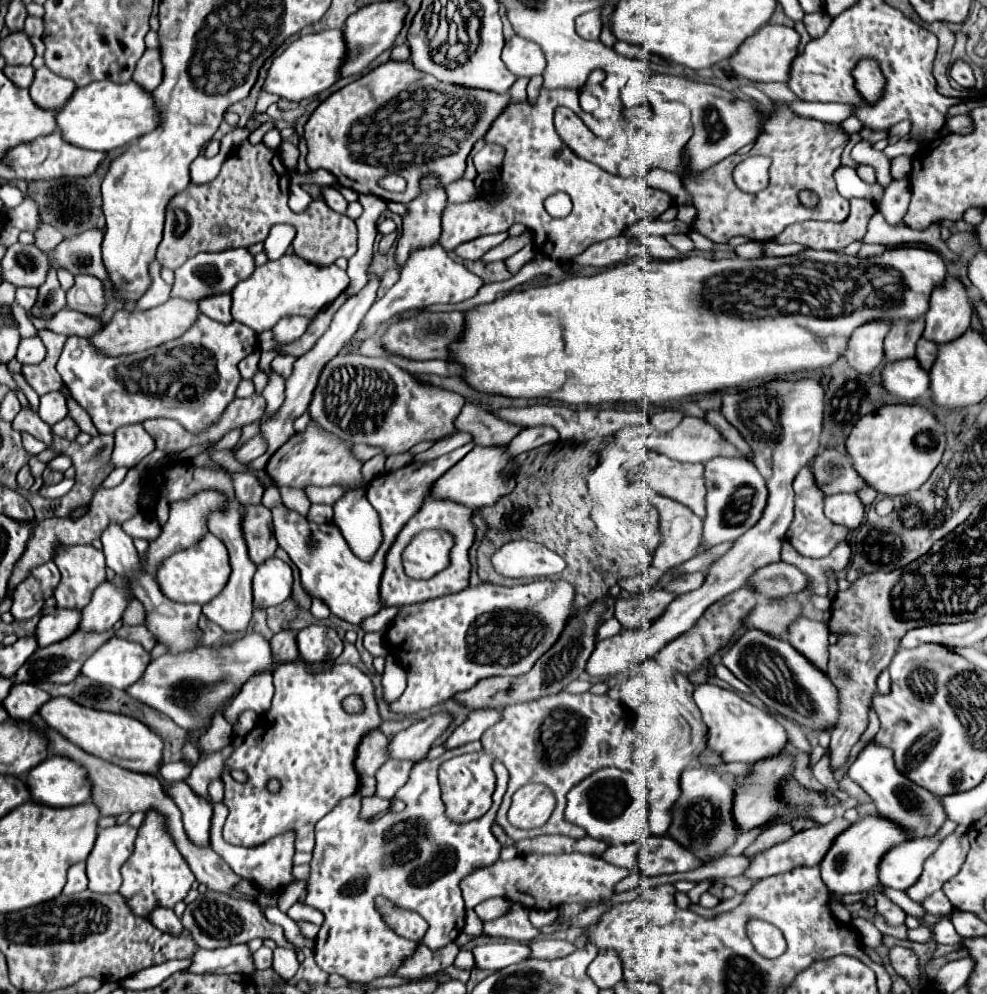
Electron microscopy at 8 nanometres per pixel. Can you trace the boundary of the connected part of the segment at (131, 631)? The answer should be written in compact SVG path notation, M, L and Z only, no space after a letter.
M122 625L116 635L120 635L120 639L128 639L128 641L136 641L140 643L144 649L154 649L154 635L144 627L144 625L138 625L138 627L130 627L130 625Z

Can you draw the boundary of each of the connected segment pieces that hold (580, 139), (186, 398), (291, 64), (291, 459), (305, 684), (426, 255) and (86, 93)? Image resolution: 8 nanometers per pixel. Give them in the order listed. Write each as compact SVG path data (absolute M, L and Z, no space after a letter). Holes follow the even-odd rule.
M676 101L664 103L660 109L654 109L654 111L662 111L662 115L656 117L656 121L650 125L650 129L646 129L646 131L640 129L640 131L632 131L632 133L622 131L622 133L612 135L610 139L596 137L584 125L584 121L568 107L556 107L554 125L556 125L556 131L560 133L560 137L564 139L564 143L568 143L568 147L578 157L600 165L602 169L606 169L612 175L632 177L632 175L646 175L650 169L664 169L664 171L676 173L680 179L686 179L688 171L682 167L680 153L682 153L684 145L688 143L688 139L692 137L690 111L688 111L688 107L684 107L682 103L676 103Z
M200 313L196 323L192 325L192 329L188 329L182 337L176 339L176 353L172 353L176 357L172 357L168 351L162 351L162 349L150 349L150 351L136 353L136 355L106 357L106 355L98 355L88 339L72 335L72 337L68 337L68 341L64 345L64 351L62 351L56 367L58 367L58 373L64 381L64 385L72 391L72 397L76 399L76 403L92 417L92 421L100 433L110 435L118 427L142 423L142 421L158 419L158 417L174 419L174 421L182 423L188 431L198 433L198 431L206 429L208 425L216 423L216 419L222 415L222 411L234 399L234 391L240 383L238 363L258 347L256 339L258 339L258 335L250 327L246 327L238 321L224 325L224 323L208 319L206 315Z
M328 29L320 33L302 35L280 57L274 59L264 83L264 91L274 93L288 101L302 101L314 97L332 87L340 79L340 67L344 65L344 55L346 55L346 43L342 29Z
M314 421L302 431L294 433L268 461L266 473L272 477L276 485L286 487L298 487L304 489L308 485L316 487L330 487L330 485L342 485L352 487L364 483L361 473L363 462L358 460L350 451L350 445L336 439L336 435L324 431Z
M288 663L286 667L280 667L274 673L274 705L270 711L258 717L258 725L246 735L244 743L232 751L232 755L226 759L226 767L222 773L222 781L226 787L224 803L230 809L230 817L226 819L223 833L224 839L234 845L242 847L256 847L280 833L296 831L298 833L298 847L296 851L312 853L314 849L314 825L330 813L340 799L350 797L358 791L360 775L354 769L354 761L358 755L360 741L372 731L382 725L376 697L374 697L374 685L368 675L364 675L354 665L334 665L332 671L324 671L320 675L310 675L304 671L302 663ZM348 695L362 695L366 709L362 715L348 715L342 709L342 699ZM242 769L248 773L248 783L238 783L232 779L230 771ZM268 779L280 781L280 791L270 793L266 789Z
M438 241L428 245L428 247L416 249L406 259L404 267L400 269L400 279L394 283L394 287L370 307L370 311L362 319L362 327L352 337L346 353L352 353L358 347L356 343L372 339L376 335L378 327L382 323L390 321L396 313L406 311L406 309L414 309L414 307L428 307L428 305L434 305L434 303L462 303L470 297L474 297L482 285L484 285L482 279L478 275L470 273L462 263L456 263L454 259L450 259L446 249L440 247Z
M94 81L86 87L74 91L70 101L62 107L56 117L62 137L82 149L92 151L112 151L128 145L134 139L154 131L162 119L160 109L156 107L152 93L142 89L138 83L112 83L112 81Z

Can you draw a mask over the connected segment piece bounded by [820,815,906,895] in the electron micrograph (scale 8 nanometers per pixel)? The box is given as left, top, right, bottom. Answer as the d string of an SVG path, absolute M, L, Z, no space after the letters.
M868 815L858 819L848 831L836 837L832 849L822 859L820 875L824 885L834 895L852 895L852 893L870 891L878 883L878 861L882 859L884 851L892 849L898 843L904 843L904 839L906 839L904 831L882 817Z

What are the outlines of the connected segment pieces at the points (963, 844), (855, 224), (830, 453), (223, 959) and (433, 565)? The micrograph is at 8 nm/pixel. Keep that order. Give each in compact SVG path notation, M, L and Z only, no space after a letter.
M958 825L954 833L942 839L934 855L926 859L920 879L906 891L914 901L922 903L928 895L942 889L942 885L960 871L968 855L968 835L966 833L968 833L968 827Z
M850 199L850 215L844 223L804 221L786 227L774 241L776 243L802 243L818 251L840 251L852 241L866 235L866 225L872 217L874 205L864 199Z
M828 449L816 457L814 475L818 487L826 495L850 491L856 493L862 487L866 487L866 481L860 479L856 469L852 467L852 461L846 459L846 455L838 453L836 449Z
M232 945L224 949L198 949L194 953L194 963L190 967L192 973L240 973L240 975L254 975L254 959L252 959L250 947L244 945Z
M422 531L404 551L406 575L414 579L428 579L450 565L450 549L454 537L448 531Z

